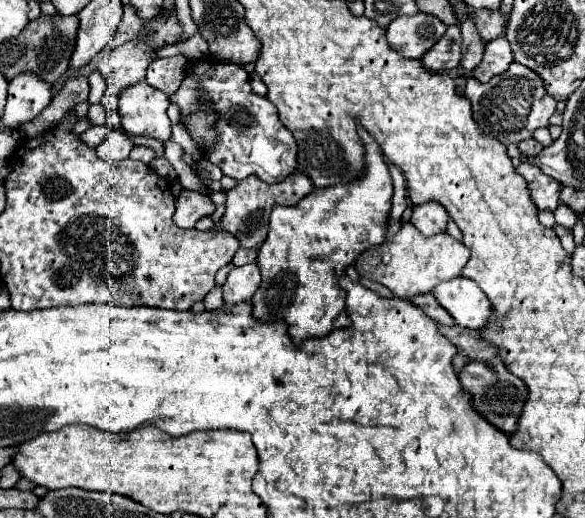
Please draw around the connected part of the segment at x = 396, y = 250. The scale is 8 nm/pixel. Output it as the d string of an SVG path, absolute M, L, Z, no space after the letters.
M400 221L398 233L392 239L386 239L384 243L360 253L354 267L362 277L386 285L396 297L412 299L414 295L430 293L436 285L458 277L468 257L470 257L470 249L466 249L464 243L456 241L446 231L426 237L412 223Z

